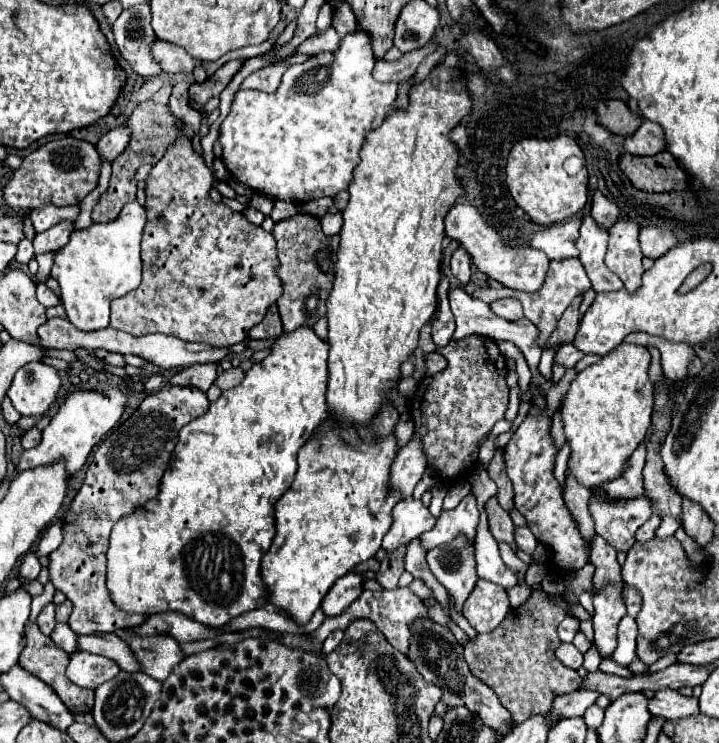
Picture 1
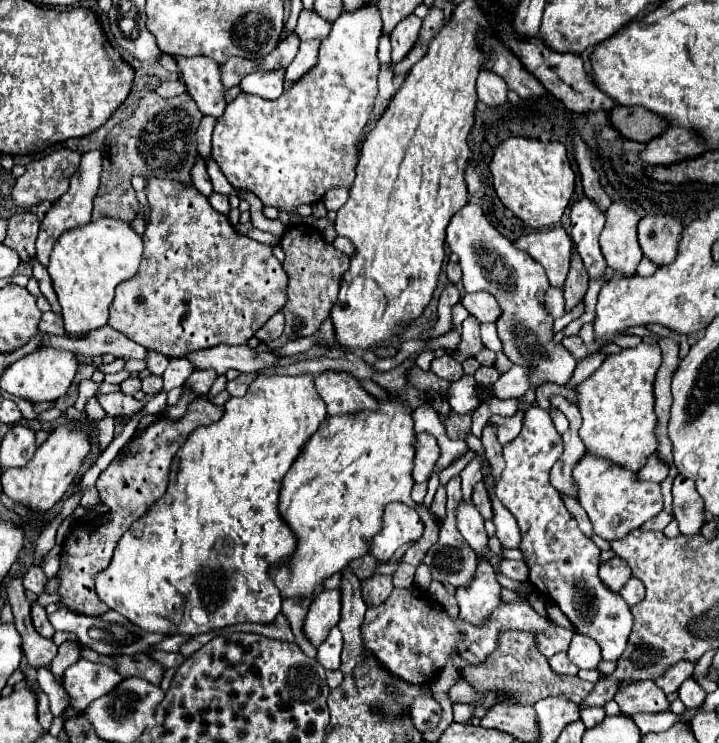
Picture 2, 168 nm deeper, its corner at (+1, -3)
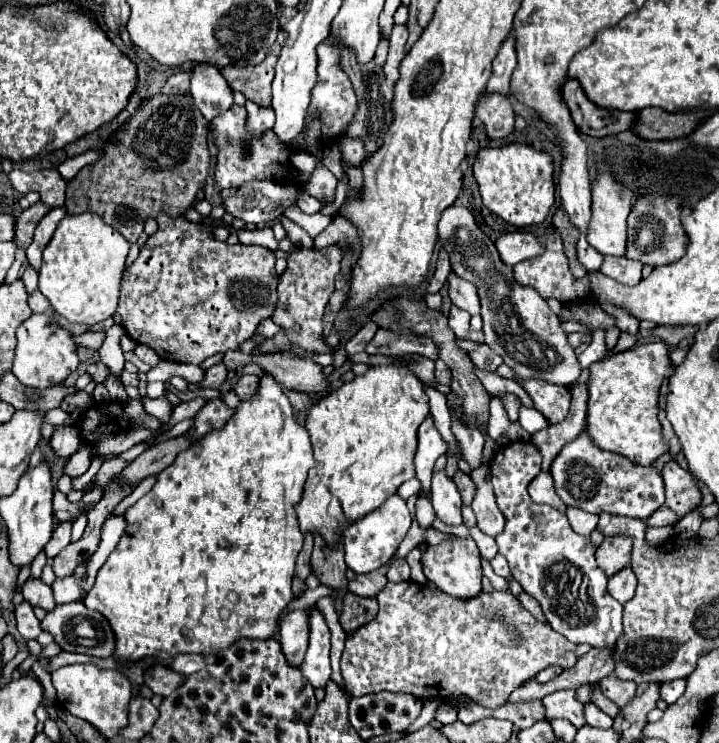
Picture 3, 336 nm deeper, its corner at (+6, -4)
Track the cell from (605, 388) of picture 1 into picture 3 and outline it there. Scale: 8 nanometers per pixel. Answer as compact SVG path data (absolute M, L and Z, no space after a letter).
M664 342L642 344L634 350L614 354L590 366L590 400L586 430L598 448L622 454L636 464L650 466L668 452L658 420L658 394L666 378L674 374Z

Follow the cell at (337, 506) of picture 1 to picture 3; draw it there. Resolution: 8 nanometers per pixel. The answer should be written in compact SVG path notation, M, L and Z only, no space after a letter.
M406 360L400 366L378 366L370 364L364 374L358 374L354 380L344 382L338 390L318 402L306 420L306 430L314 448L316 466L310 468L308 480L304 484L302 502L296 506L298 522L302 532L318 532L326 542L336 544L340 532L358 518L376 510L404 480L414 478L414 450L416 450L416 432L418 426L428 416L428 396L424 384L408 370Z

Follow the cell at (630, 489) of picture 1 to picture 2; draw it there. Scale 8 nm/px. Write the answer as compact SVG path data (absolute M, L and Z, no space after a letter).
M651 455L647 459L647 463L643 465L643 469L637 473L637 479L639 481L655 481L655 483L661 483L665 477L667 477L667 467L663 463L657 461L655 455Z

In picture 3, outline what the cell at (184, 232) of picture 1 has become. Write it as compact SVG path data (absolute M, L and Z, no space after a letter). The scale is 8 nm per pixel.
M160 214L158 216L158 232L154 236L148 238L148 242L142 246L140 250L140 256L134 260L134 264L124 272L122 276L122 288L120 288L120 302L118 302L118 310L116 314L122 318L122 326L126 330L126 334L130 338L134 338L138 344L144 344L144 346L150 346L162 360L172 360L172 362L188 362L188 364L202 364L208 356L216 354L216 352L228 352L228 350L234 350L238 348L244 340L252 338L258 324L264 320L264 318L270 318L274 308L276 308L276 284L278 284L278 274L274 270L274 262L276 262L276 256L272 250L264 248L264 246L228 246L226 242L218 242L214 240L212 232L204 230L200 224L194 224L194 222L188 222L184 220L184 216L180 218L172 218L168 214Z

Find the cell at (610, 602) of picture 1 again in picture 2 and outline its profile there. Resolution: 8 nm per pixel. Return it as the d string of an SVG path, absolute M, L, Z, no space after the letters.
M613 557L611 561L607 561L599 567L599 579L613 593L619 593L623 589L623 585L631 579L631 569L627 567L627 563L621 557Z

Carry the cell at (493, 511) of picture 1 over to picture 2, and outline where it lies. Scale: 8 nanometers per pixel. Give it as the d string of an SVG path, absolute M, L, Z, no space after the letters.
M479 483L479 485L475 487L473 505L475 505L477 511L483 515L483 519L491 519L491 499L489 499L489 493L487 493L487 489L485 489L483 483Z

